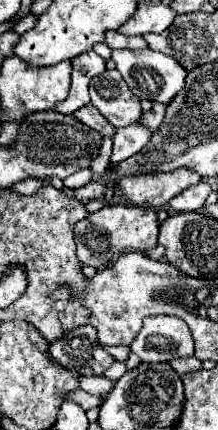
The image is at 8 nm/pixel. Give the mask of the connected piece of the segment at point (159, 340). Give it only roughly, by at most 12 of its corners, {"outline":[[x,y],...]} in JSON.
{"outline":[[146,317],[130,349],[146,363],[194,355],[188,325]]}

